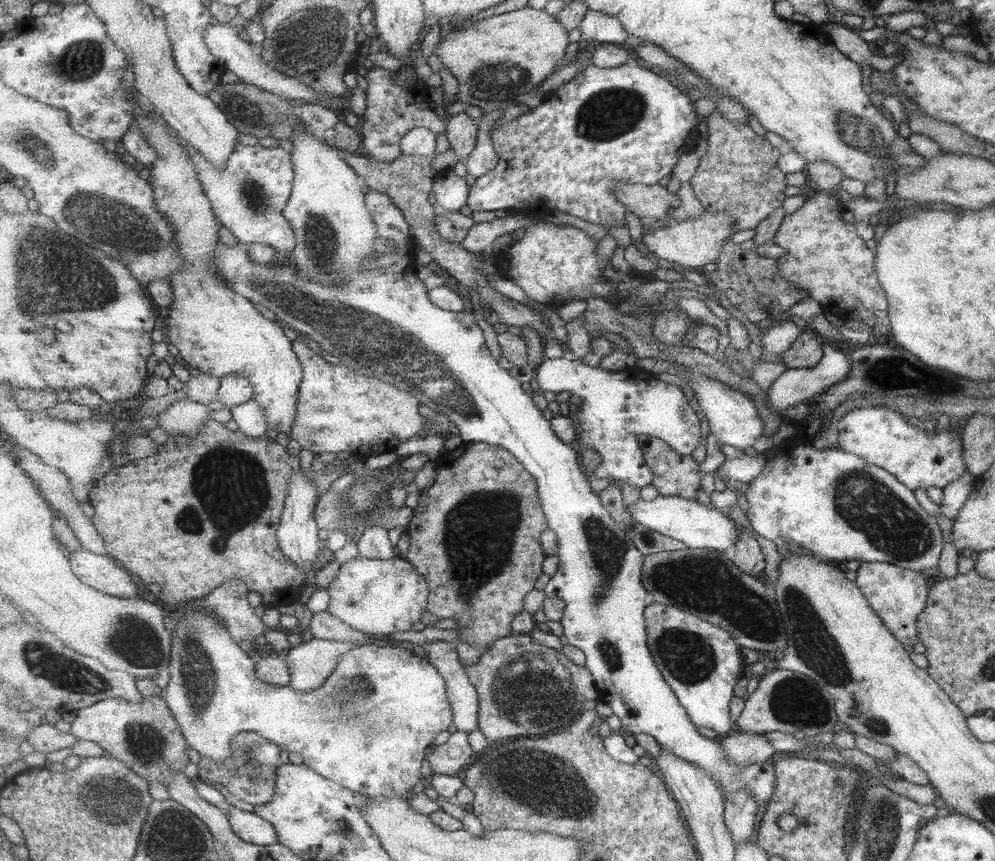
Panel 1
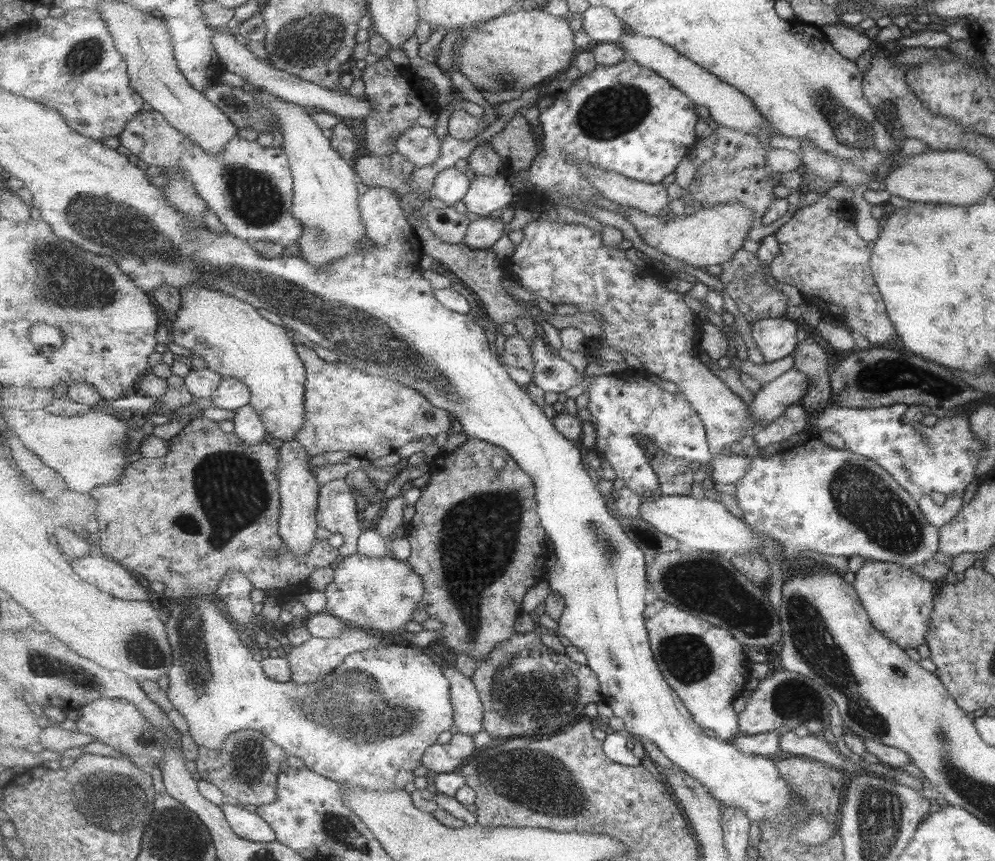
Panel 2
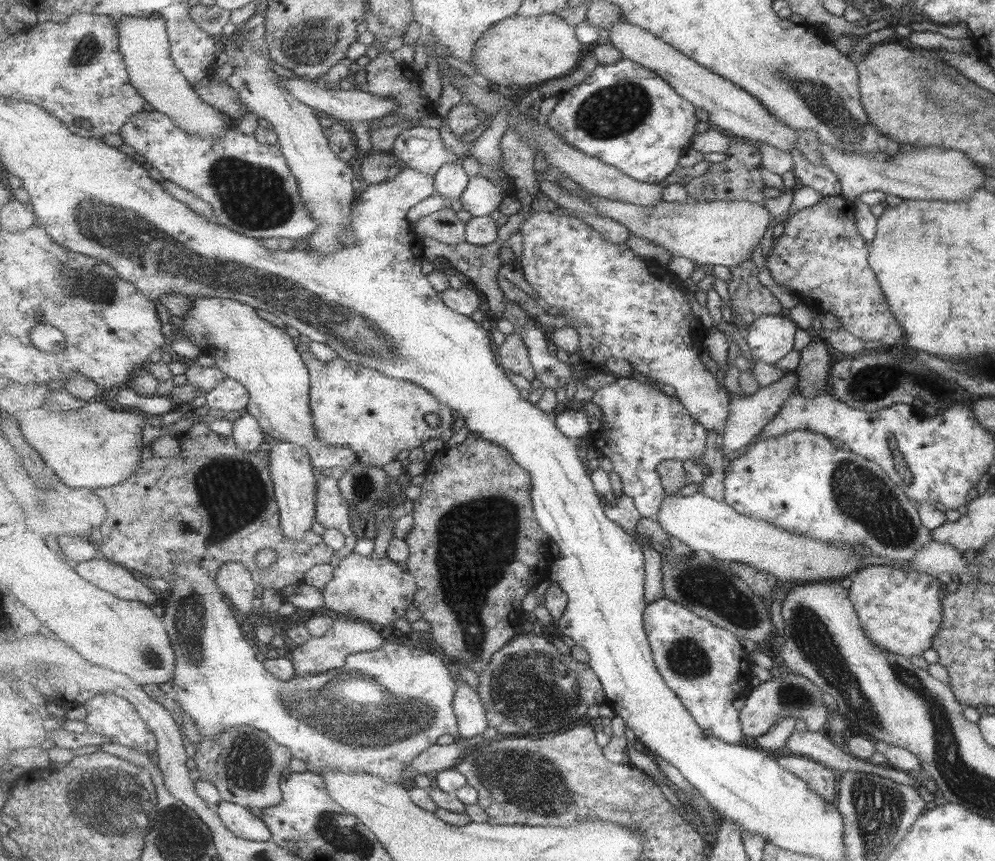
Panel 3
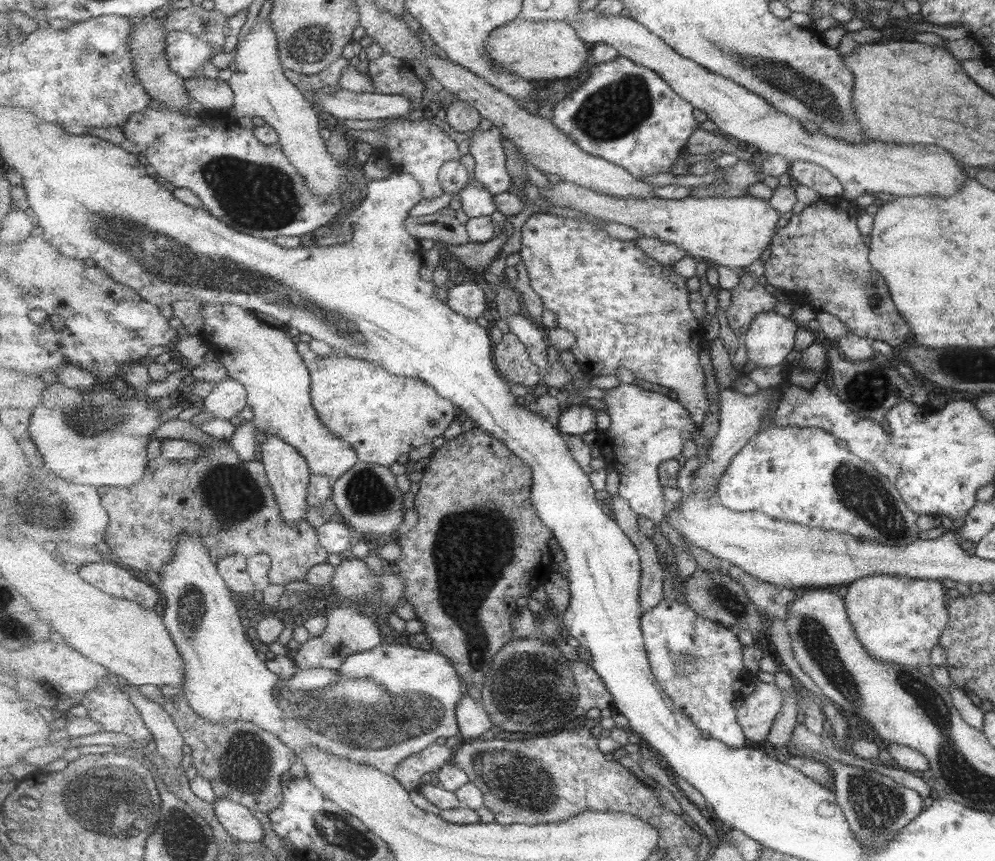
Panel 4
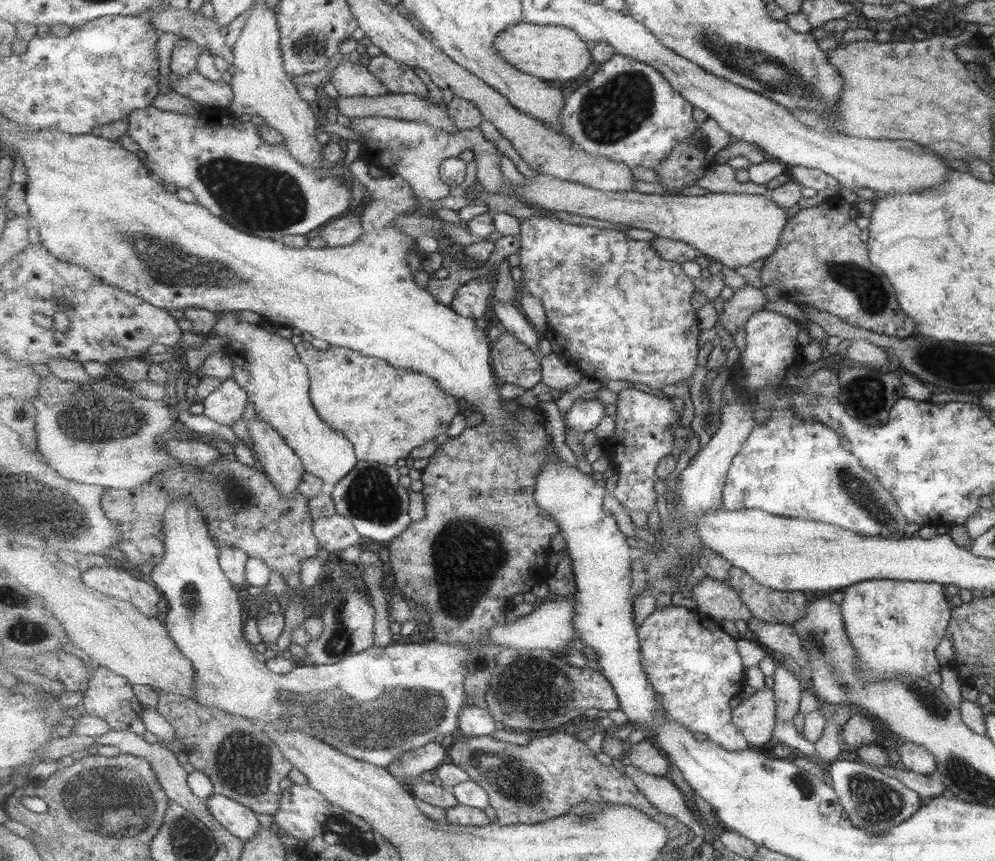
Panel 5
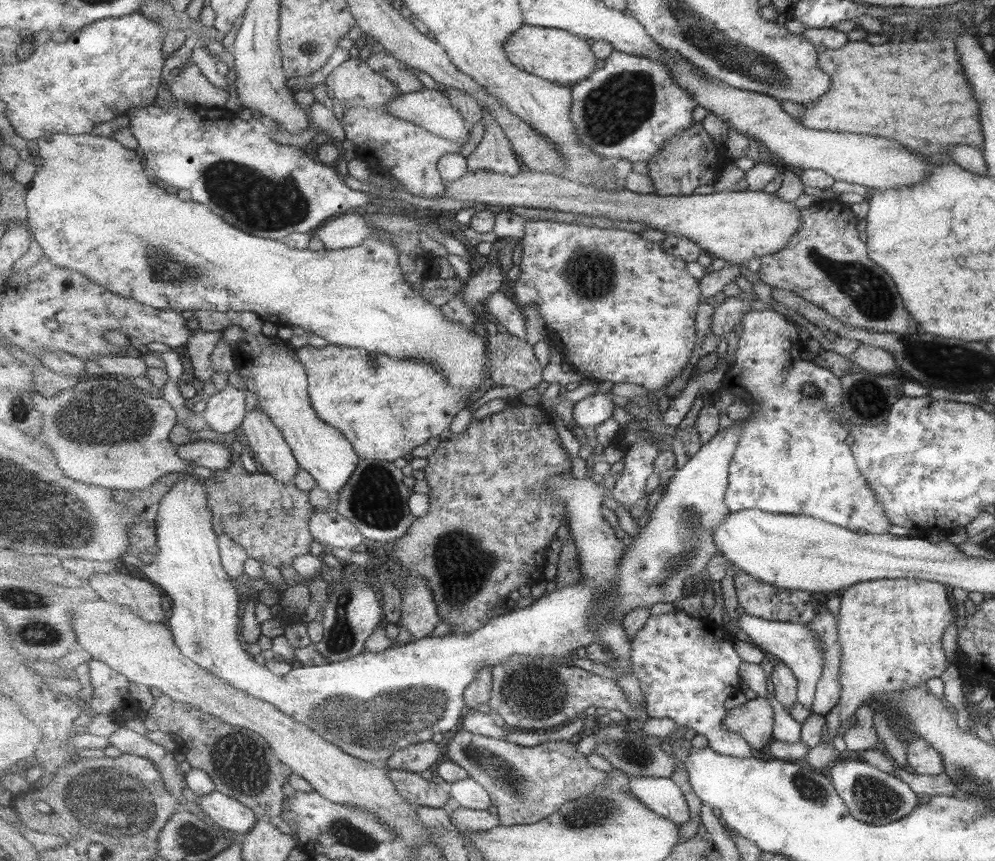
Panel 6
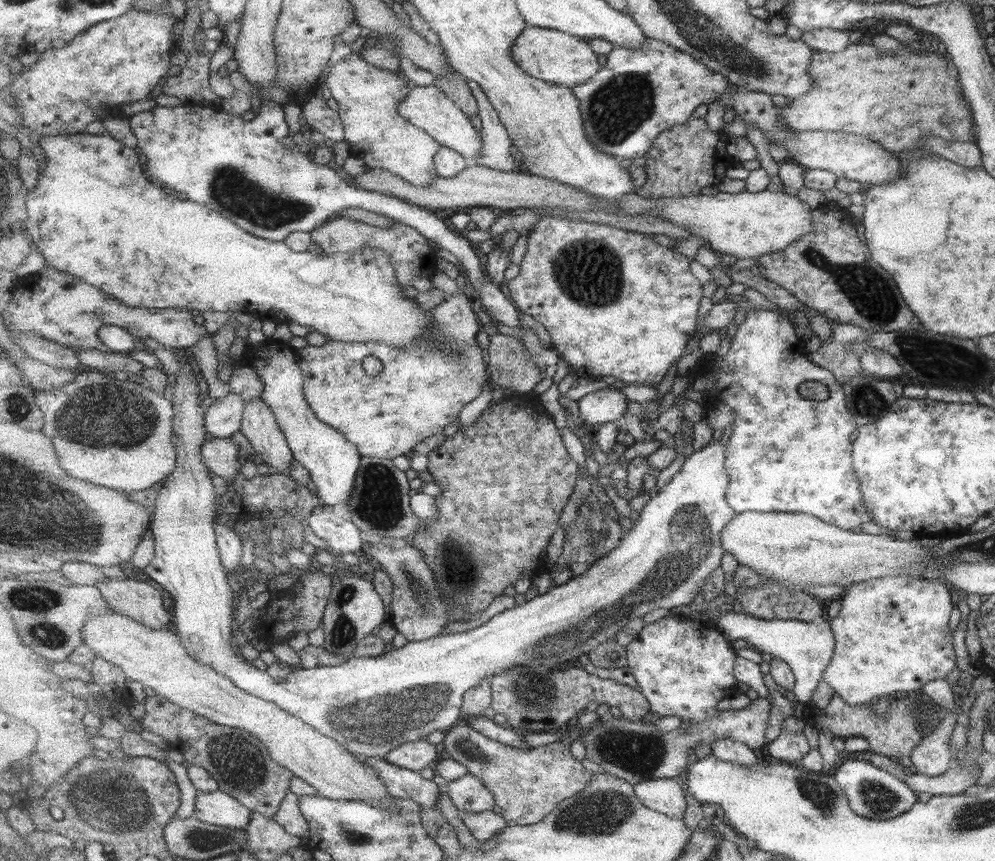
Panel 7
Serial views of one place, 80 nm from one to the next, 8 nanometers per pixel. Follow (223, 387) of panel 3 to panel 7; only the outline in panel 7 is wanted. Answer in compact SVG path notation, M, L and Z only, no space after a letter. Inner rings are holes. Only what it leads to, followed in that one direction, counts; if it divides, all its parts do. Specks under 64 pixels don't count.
M233 392L215 399L206 409L206 430L213 437L231 438L241 430L246 405L243 396Z

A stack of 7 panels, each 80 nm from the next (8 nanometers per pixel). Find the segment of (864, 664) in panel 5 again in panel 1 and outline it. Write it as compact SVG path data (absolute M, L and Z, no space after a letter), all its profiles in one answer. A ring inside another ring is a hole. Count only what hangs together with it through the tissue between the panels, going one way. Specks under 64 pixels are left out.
M860 562L856 569L855 584L866 596L870 607L877 612L893 636L901 644L913 645L918 642L916 637L916 618L924 610L928 596L925 580L919 573L908 568L899 568L894 564L883 562Z

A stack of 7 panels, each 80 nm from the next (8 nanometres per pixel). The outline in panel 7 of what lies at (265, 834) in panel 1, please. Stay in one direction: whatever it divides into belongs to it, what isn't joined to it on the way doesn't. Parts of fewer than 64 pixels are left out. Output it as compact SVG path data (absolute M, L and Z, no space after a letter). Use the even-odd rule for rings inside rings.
M221 790L209 793L198 791L195 806L193 816L207 824L246 830L251 823L253 811Z

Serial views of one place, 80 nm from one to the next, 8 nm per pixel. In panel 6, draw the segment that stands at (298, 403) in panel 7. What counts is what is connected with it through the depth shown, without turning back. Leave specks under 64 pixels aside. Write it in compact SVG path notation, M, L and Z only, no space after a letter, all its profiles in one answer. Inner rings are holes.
M245 331L243 340L237 343L235 357L243 383L258 396L258 407L272 417L297 457L300 468L315 477L319 488L329 493L334 504L338 492L347 484L361 458L340 429L327 424L313 408L308 373L301 363L298 349L293 348L289 340L281 340L276 335L251 336Z

